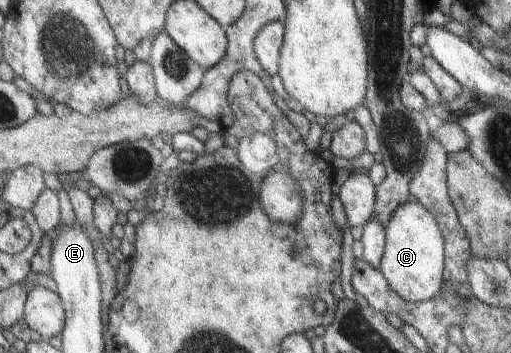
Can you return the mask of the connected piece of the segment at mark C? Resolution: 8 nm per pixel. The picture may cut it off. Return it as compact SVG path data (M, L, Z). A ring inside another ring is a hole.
M405 202L393 212L385 226L385 247L380 259L379 271L393 289L405 301L425 301L435 297L444 286L443 231L435 217L417 202Z

